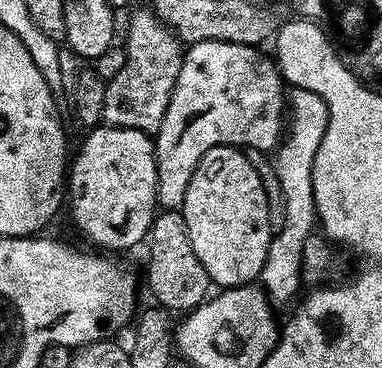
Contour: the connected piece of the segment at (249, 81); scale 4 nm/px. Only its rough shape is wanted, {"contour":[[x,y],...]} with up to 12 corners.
{"contour":[[253,45],[183,52],[154,137],[181,210],[212,147],[277,150],[284,82]]}

